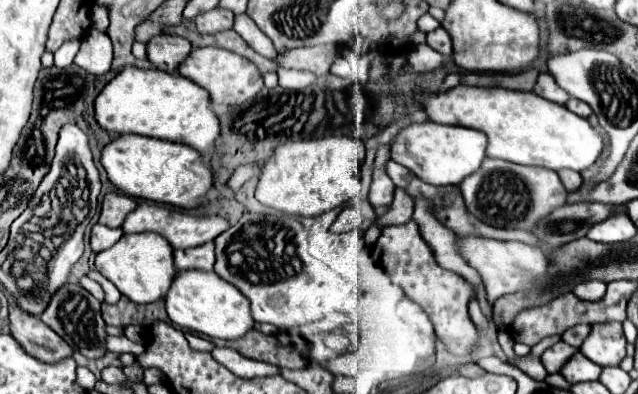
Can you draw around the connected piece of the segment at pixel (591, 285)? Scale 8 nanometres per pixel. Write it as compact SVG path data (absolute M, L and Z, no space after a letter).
M589 280L578 284L574 288L574 294L582 300L600 300L606 292L607 284L599 280Z

